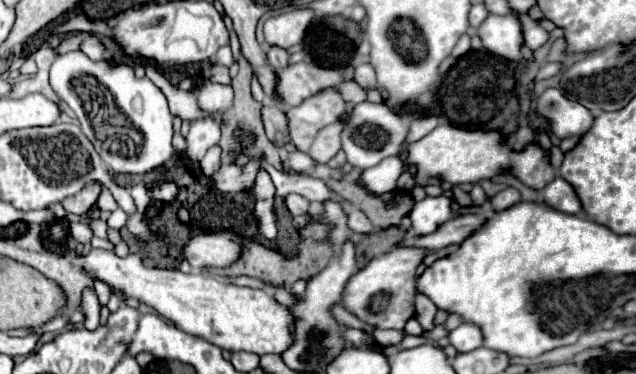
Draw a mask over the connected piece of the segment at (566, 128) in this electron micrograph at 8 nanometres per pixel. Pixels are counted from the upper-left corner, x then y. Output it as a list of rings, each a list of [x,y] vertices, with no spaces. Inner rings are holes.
[[[546,89],[538,99],[538,113],[550,121],[550,131],[564,139],[572,135],[584,135],[592,125],[594,117],[580,103],[564,99],[560,89]]]

